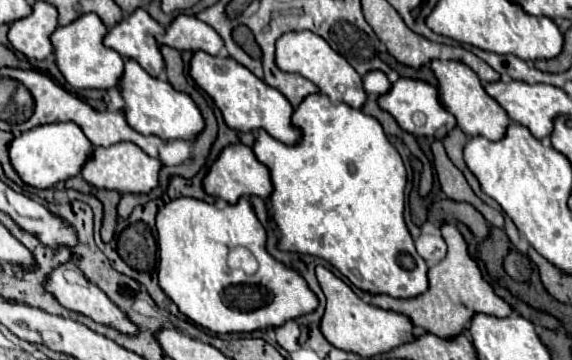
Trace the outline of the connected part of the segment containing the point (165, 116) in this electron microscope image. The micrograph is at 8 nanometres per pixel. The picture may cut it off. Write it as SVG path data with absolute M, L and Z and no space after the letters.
M125 60L125 72L119 80L119 92L121 98L125 100L125 108L121 108L125 120L129 122L131 128L135 128L145 136L155 134L163 140L171 140L171 138L193 140L205 126L199 108L187 94L173 90L171 84L161 78L153 78L135 60Z

